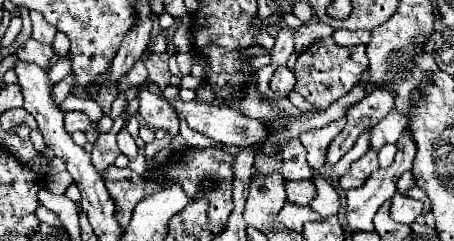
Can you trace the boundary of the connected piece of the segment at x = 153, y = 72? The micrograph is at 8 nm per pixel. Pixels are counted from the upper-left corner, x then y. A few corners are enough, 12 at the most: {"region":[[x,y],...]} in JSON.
{"region":[[152,54],[148,78],[164,90],[170,84],[168,54]]}

